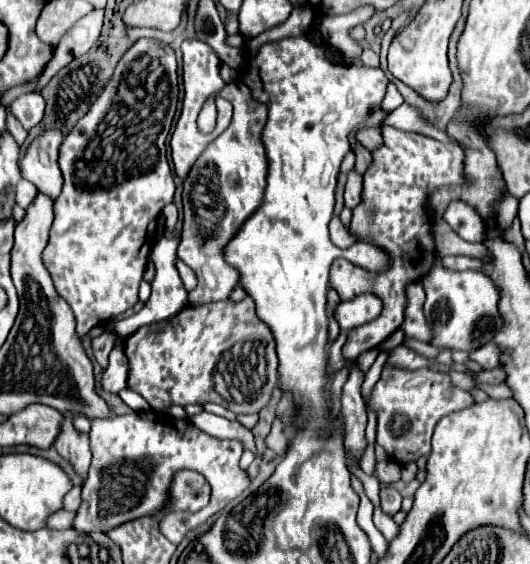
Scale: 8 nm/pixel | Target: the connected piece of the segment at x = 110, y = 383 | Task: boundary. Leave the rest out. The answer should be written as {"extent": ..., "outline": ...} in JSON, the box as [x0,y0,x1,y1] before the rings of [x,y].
{"extent":[101,335,127,393],"outline":[[[119,335],[115,347],[109,355],[109,367],[101,375],[101,387],[109,393],[119,393],[127,385],[127,357],[123,353],[123,345],[119,343]]]}

